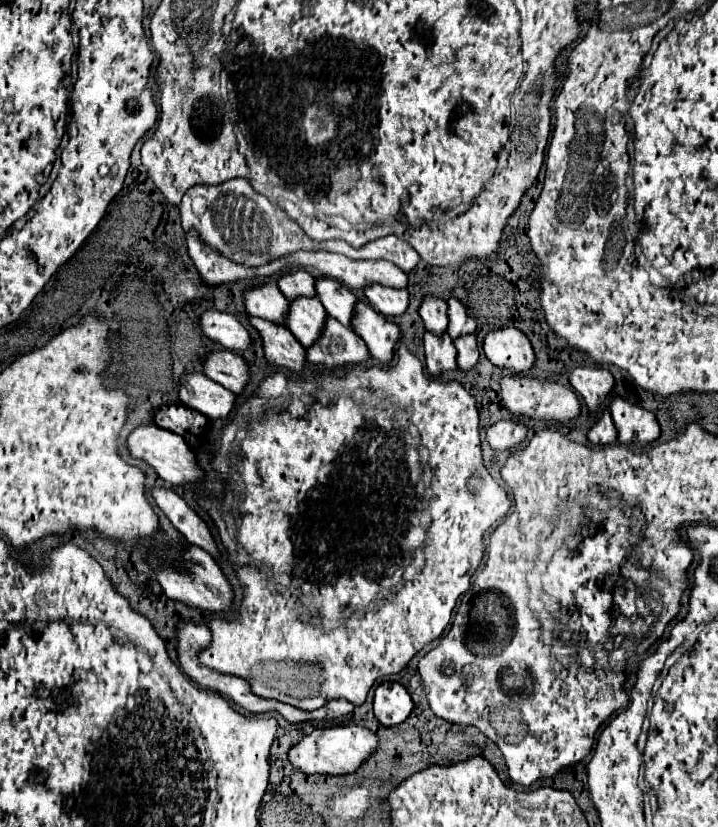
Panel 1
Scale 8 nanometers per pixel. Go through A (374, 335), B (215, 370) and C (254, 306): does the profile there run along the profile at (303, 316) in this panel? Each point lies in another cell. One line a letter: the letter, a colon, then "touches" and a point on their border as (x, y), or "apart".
A: apart
B: apart
C: touches (287, 313)

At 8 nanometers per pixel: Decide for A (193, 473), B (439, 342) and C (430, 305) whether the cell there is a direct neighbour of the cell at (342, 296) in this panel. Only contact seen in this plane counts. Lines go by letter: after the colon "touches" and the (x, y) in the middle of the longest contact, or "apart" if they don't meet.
A: apart
B: apart
C: apart

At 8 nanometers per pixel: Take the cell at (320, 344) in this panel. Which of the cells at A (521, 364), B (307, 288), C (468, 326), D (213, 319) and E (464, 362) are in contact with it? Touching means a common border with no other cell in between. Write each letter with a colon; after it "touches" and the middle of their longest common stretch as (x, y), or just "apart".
A: apart
B: apart
C: apart
D: apart
E: apart

